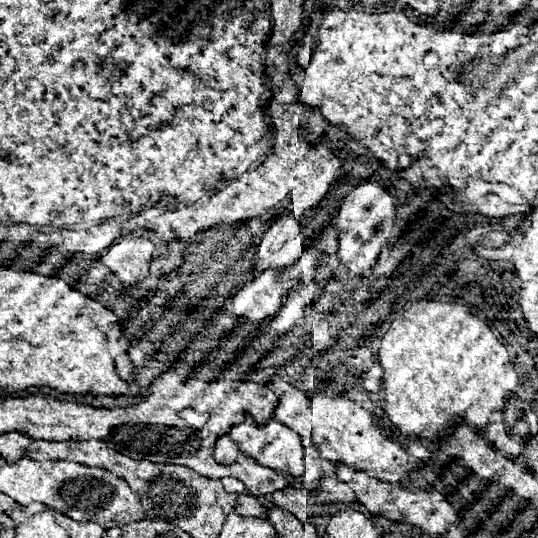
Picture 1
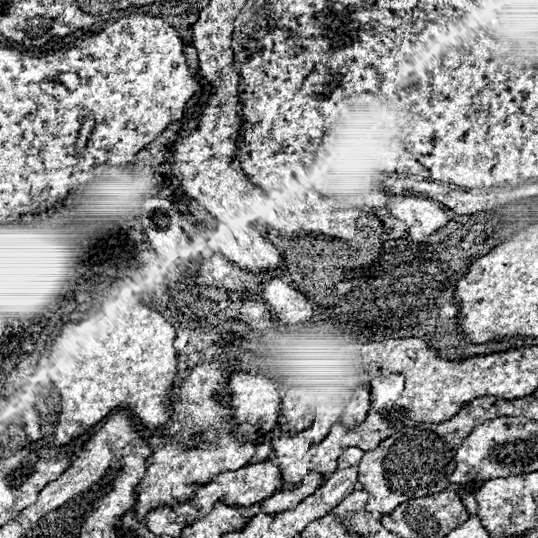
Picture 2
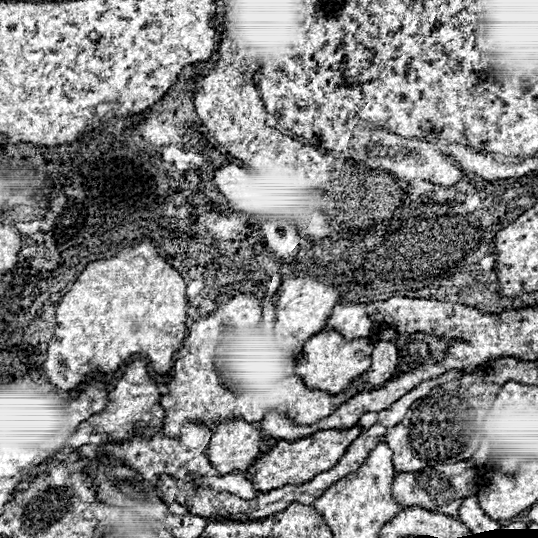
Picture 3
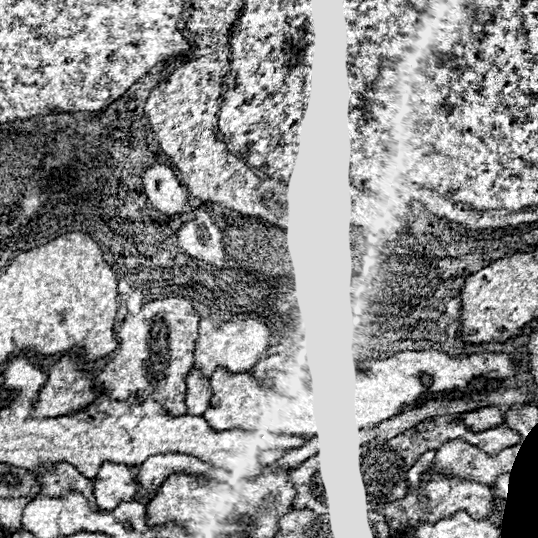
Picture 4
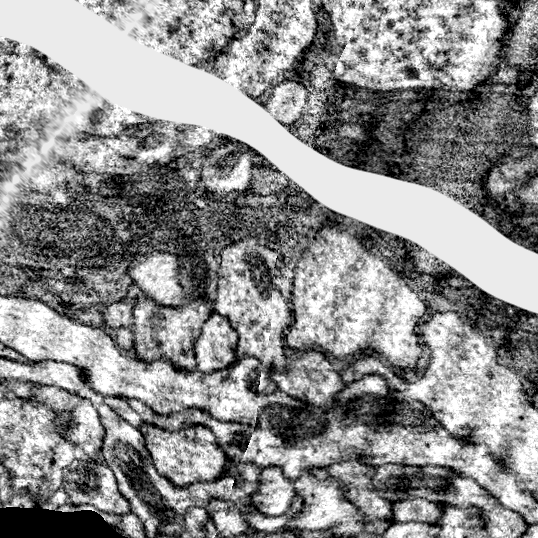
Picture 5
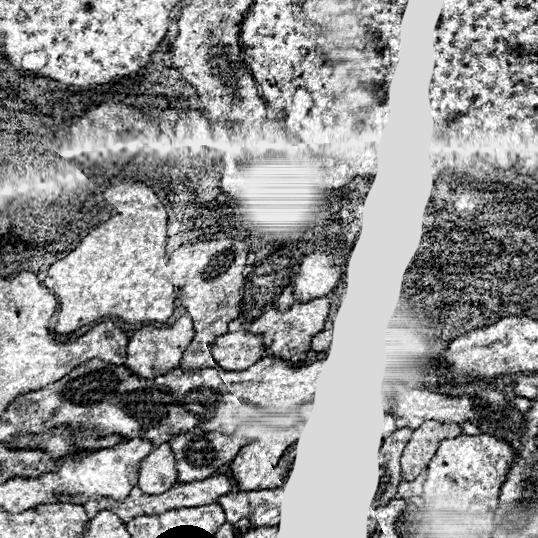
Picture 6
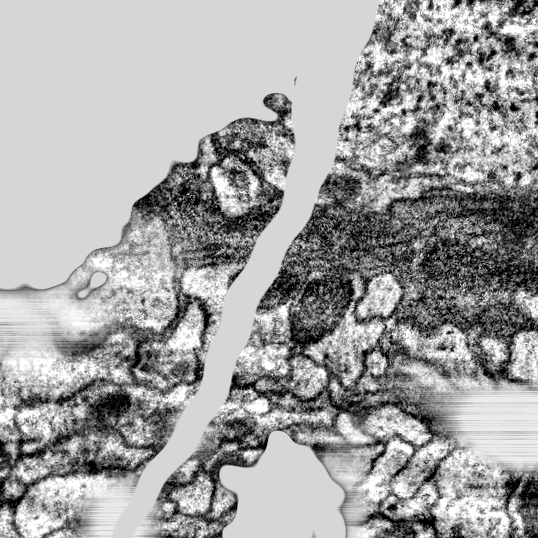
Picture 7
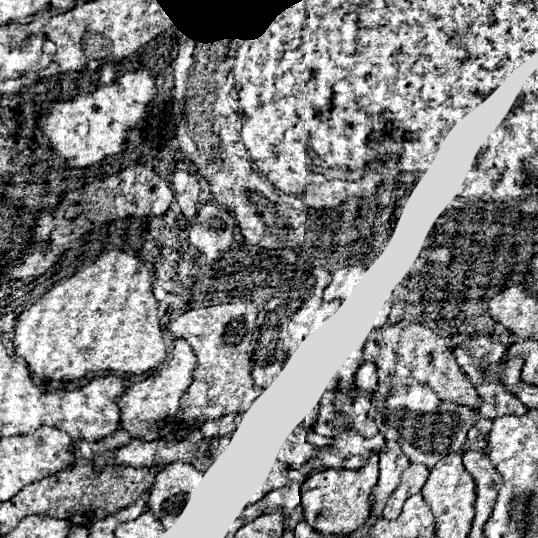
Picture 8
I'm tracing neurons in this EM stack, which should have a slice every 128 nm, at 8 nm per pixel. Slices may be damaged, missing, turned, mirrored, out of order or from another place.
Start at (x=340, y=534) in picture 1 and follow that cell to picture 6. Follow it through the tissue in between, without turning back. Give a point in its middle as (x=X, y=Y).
(x=158, y=471)

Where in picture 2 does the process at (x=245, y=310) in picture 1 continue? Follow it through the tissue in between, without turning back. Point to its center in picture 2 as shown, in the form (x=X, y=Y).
(x=293, y=309)

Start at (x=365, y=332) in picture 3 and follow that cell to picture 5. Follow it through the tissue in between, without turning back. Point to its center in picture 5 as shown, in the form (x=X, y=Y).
(x=120, y=316)

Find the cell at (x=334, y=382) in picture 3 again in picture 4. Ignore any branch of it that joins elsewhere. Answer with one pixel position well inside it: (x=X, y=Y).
(x=237, y=400)

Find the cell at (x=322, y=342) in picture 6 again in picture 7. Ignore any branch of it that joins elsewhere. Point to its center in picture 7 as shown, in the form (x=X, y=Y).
(x=377, y=364)

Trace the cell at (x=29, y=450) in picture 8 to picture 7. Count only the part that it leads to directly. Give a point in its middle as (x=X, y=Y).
(x=142, y=416)

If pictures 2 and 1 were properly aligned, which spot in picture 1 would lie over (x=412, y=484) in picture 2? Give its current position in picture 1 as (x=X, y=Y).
(x=176, y=512)

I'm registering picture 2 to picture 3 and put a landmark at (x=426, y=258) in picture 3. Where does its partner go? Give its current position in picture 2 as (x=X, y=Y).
(x=401, y=291)

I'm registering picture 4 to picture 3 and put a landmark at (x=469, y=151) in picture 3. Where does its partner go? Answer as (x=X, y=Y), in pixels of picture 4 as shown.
(x=438, y=204)

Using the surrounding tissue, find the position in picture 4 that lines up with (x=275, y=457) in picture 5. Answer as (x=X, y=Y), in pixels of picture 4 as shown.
(x=105, y=449)

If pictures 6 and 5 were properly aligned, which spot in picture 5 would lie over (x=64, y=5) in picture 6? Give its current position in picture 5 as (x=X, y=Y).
(x=409, y=14)

